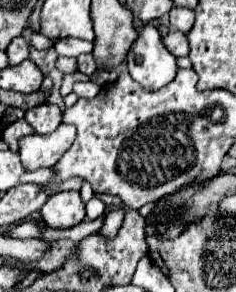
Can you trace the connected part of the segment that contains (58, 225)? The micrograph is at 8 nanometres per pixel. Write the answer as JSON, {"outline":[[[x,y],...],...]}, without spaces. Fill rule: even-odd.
{"outline":[[[57,191],[41,207],[41,217],[53,229],[67,229],[85,219],[85,203],[77,191]]]}

